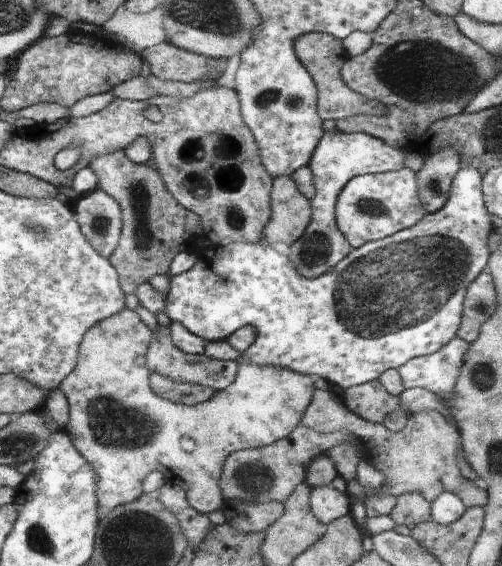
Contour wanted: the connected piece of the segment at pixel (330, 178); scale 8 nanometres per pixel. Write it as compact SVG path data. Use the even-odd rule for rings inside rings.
M336 129L324 131L308 164L316 190L310 200L312 219L300 240L290 246L288 255L292 265L305 278L315 278L331 271L353 249L336 223L335 205L341 189L359 175L398 171L404 167L404 153L404 150L392 147L370 134L342 133Z

